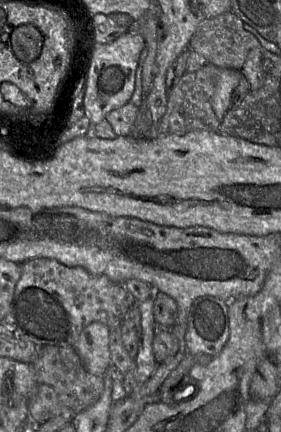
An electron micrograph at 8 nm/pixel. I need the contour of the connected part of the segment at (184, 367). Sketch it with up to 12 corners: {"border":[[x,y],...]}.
{"border":[[190,354],[165,379],[160,402],[176,404],[194,393],[191,370],[213,359]]}

